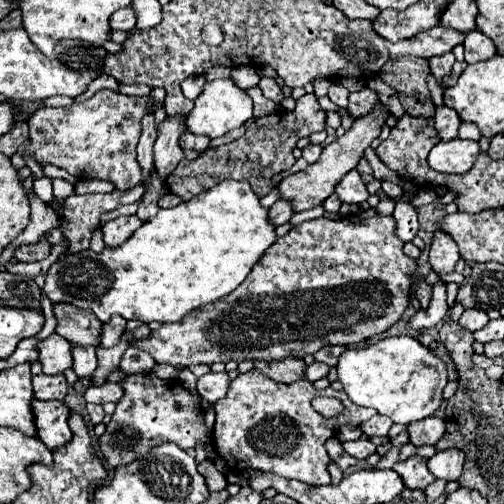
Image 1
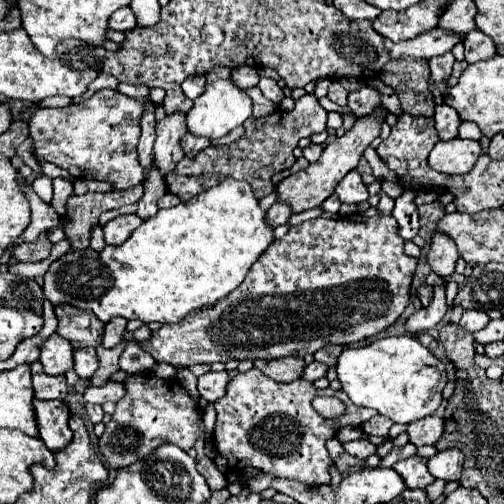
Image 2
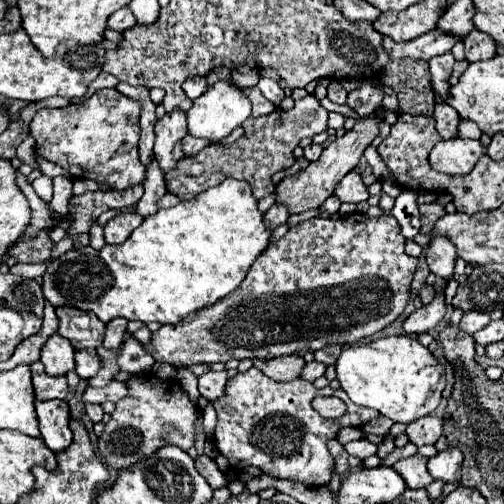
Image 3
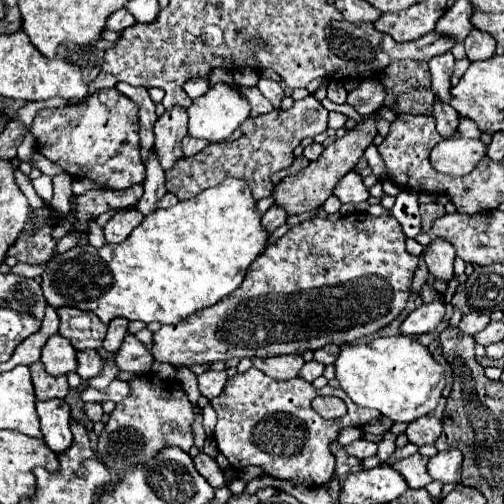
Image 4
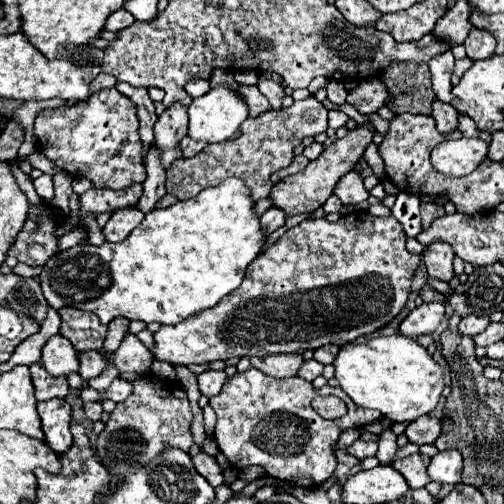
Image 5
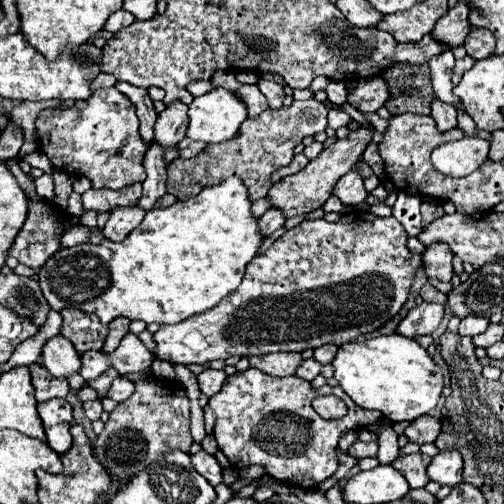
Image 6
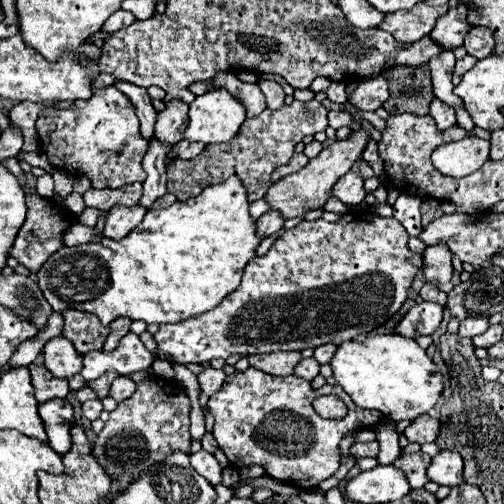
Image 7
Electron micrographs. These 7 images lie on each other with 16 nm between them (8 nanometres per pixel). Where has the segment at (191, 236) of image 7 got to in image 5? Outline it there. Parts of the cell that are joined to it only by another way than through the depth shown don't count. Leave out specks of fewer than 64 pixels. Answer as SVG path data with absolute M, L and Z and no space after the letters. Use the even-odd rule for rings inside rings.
M226 178L222 184L218 186L212 186L212 188L206 188L202 190L196 198L190 198L190 200L184 200L184 202L176 202L174 206L166 208L166 210L152 210L144 216L142 224L132 232L128 234L126 240L122 242L104 242L102 246L94 246L94 244L78 244L74 248L68 248L64 252L56 252L44 266L42 266L42 272L40 272L40 286L42 286L42 292L44 292L44 298L48 300L48 304L54 308L54 310L60 310L60 308L78 308L78 310L84 310L84 312L94 312L102 324L108 324L110 320L118 318L118 316L124 316L128 320L144 320L146 324L150 322L158 322L158 324L178 324L182 320L186 320L188 316L194 316L198 312L204 312L212 306L216 306L224 296L228 296L230 292L234 292L242 278L244 278L244 272L246 272L246 266L258 256L266 236L262 234L260 230L260 224L258 224L258 216L252 212L252 198L250 198L250 192L246 188L246 184L240 180L240 178Z

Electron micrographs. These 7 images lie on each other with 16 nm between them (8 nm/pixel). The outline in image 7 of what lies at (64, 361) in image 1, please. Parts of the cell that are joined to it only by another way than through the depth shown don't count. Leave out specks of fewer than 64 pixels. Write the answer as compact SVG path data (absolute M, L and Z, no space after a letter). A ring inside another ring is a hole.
M58 336L44 346L44 364L54 376L68 380L74 374L80 374L82 356L76 352L76 348L72 348L68 338Z

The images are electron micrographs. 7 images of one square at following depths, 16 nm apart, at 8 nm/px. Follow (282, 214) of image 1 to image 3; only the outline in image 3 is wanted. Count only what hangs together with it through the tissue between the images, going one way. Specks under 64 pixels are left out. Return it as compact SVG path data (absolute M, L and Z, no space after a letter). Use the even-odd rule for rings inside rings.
M274 204L264 214L264 222L268 222L268 228L272 228L272 230L276 230L282 224L286 224L286 220L288 220L288 210L286 208L280 208L280 204Z

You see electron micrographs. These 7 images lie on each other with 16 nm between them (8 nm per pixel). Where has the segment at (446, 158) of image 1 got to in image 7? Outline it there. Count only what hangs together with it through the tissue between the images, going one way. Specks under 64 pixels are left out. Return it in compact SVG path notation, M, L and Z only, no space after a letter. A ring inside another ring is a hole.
M466 136L464 140L442 144L440 148L434 150L432 162L436 170L440 170L446 176L468 176L476 170L482 168L482 164L490 158L490 142L476 138L476 136Z

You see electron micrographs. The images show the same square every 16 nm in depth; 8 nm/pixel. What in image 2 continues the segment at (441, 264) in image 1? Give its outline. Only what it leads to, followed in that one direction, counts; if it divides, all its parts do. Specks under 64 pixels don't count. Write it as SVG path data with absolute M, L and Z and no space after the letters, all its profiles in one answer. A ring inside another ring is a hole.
M436 234L428 248L428 264L430 264L432 272L438 274L440 278L450 276L454 272L456 260L458 260L456 244L452 244L452 240L448 240L448 236Z

